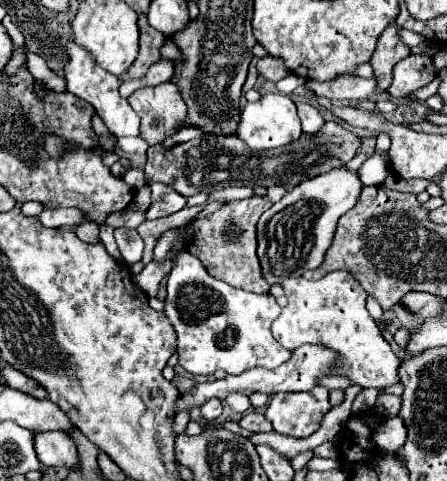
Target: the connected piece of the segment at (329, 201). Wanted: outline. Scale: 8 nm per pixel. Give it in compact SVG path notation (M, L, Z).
M347 167L331 169L287 189L285 197L267 209L257 223L257 257L267 283L277 285L287 277L299 277L309 269L317 269L323 263L323 255L333 239L333 231L341 215L355 207L359 201L363 183L359 171Z

